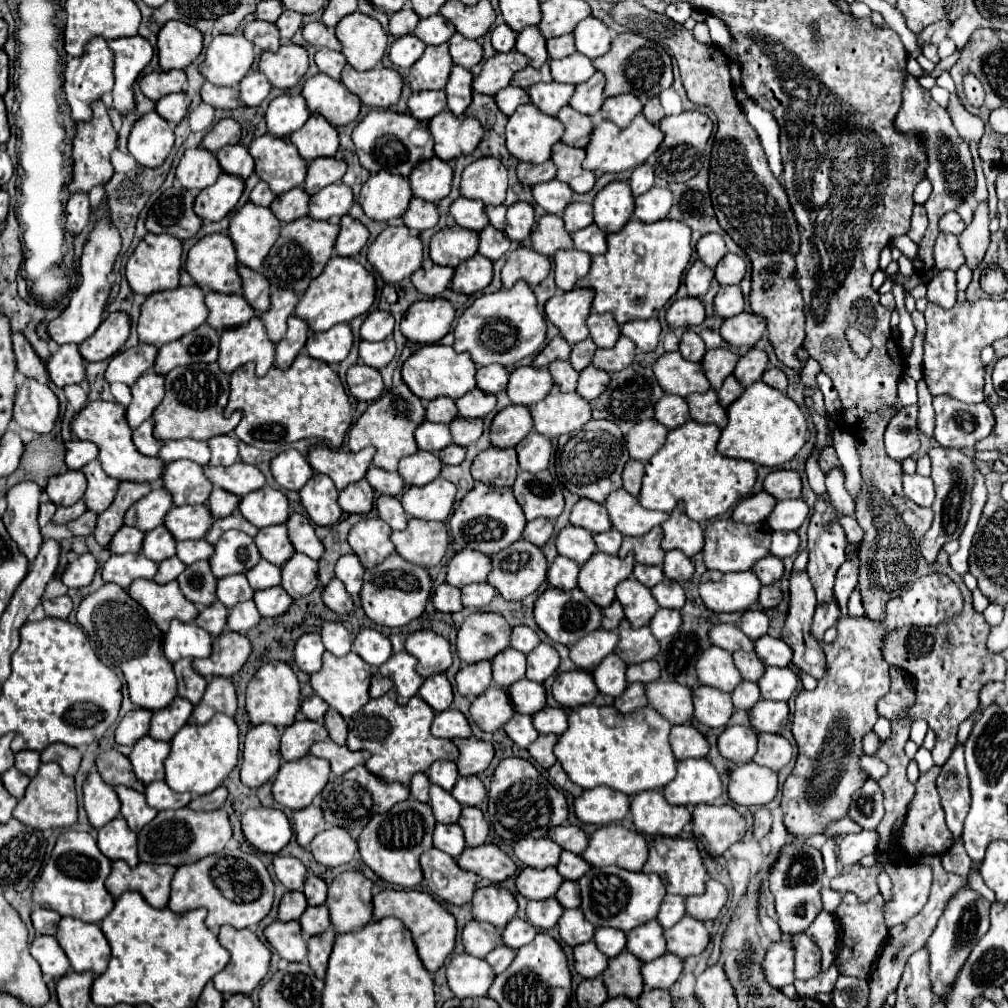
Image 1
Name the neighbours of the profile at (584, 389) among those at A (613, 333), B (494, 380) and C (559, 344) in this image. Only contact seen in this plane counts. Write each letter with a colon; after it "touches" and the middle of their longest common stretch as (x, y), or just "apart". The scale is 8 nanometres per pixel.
A: apart
B: apart
C: apart

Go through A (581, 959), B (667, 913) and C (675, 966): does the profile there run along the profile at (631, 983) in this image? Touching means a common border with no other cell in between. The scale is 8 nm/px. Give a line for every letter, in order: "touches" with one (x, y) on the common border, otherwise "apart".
A: touches (605, 967)
B: apart
C: touches (641, 974)

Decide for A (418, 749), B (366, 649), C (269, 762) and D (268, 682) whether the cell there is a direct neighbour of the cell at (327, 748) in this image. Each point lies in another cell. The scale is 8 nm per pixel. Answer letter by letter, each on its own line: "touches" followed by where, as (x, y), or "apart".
A: touches (359, 750)
B: apart
C: apart
D: apart

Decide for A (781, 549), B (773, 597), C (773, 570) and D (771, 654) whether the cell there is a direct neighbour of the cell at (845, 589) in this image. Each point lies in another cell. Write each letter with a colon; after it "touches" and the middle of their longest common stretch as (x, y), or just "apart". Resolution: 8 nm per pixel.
A: apart
B: apart
C: apart
D: apart

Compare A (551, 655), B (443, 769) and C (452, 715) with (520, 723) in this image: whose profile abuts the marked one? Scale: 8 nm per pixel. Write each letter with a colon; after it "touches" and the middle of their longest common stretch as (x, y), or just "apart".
A: apart
B: apart
C: apart

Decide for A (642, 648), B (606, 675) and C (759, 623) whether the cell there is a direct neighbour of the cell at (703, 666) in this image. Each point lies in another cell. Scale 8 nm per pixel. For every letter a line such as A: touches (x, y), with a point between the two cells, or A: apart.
A: apart
B: apart
C: apart

